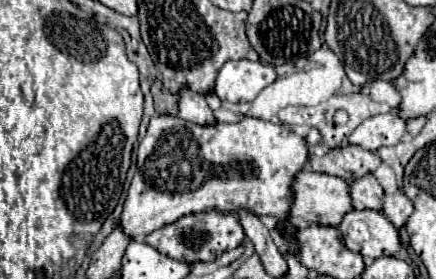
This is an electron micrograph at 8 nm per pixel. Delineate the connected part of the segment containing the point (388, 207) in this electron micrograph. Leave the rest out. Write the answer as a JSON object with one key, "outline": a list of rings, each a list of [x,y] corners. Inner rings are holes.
{"outline":[[[395,192],[391,196],[385,196],[381,212],[387,216],[387,220],[395,228],[401,228],[407,222],[407,218],[411,216],[411,212],[413,212],[413,204],[403,192]]]}

